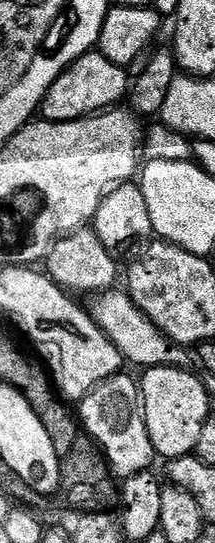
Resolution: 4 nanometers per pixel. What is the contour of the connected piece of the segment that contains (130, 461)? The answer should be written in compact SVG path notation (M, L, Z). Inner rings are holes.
M119 375L98 385L80 402L80 425L106 456L110 472L115 478L125 479L147 472L150 464L156 461L154 444L146 426L146 414L142 411L139 386L135 382L133 385L126 375Z

